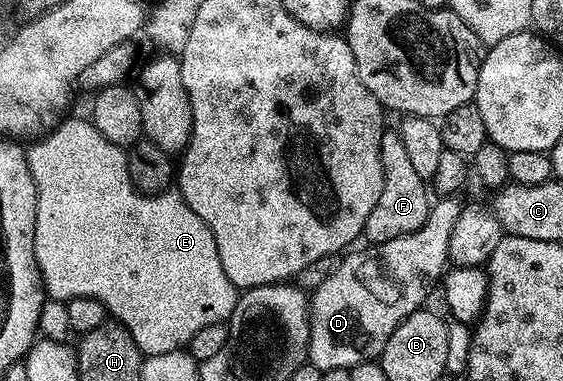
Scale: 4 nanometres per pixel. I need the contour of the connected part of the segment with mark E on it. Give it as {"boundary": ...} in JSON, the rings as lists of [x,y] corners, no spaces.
{"boundary":[[[88,118],[69,119],[66,123],[58,122],[48,134],[38,138],[28,148],[27,154],[31,177],[37,186],[35,261],[37,268],[41,270],[41,281],[50,300],[97,299],[105,306],[106,312],[116,322],[124,325],[131,333],[131,337],[135,337],[135,345],[139,345],[141,354],[145,357],[182,350],[191,341],[191,337],[195,337],[195,333],[199,333],[199,329],[204,329],[212,323],[228,320],[228,315],[237,307],[239,288],[229,280],[227,273],[223,273],[223,261],[219,261],[219,249],[215,245],[215,237],[211,233],[211,229],[207,229],[207,225],[199,217],[199,213],[195,213],[195,209],[191,209],[191,205],[187,205],[187,201],[183,201],[180,191],[170,189],[161,192],[160,195],[141,194],[133,186],[129,176],[129,160],[126,152],[111,141],[107,141],[107,137],[103,137],[99,133],[99,129],[93,126]]]}

